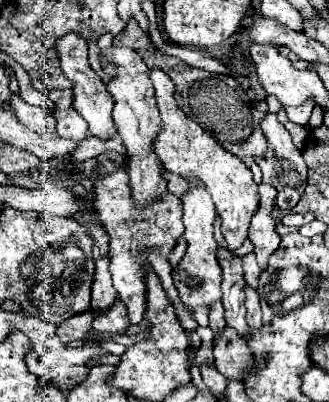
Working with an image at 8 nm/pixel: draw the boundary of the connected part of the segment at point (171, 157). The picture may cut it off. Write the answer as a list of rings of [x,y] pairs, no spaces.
[[[158,68],[150,70],[148,76],[154,84],[158,110],[160,110],[160,118],[162,118],[162,130],[156,136],[156,140],[152,142],[156,156],[166,166],[166,170],[180,174],[180,176],[196,174],[204,182],[206,190],[212,194],[218,216],[222,220],[222,232],[228,242],[228,250],[232,252],[232,250],[240,248],[244,244],[244,240],[248,238],[250,218],[256,212],[258,200],[260,200],[258,186],[252,180],[252,172],[246,168],[246,164],[238,156],[232,156],[228,150],[220,148],[220,144],[216,144],[216,140],[212,140],[212,134],[202,130],[196,122],[192,122],[178,108],[178,104],[174,100],[174,84],[162,70],[158,70]]]

